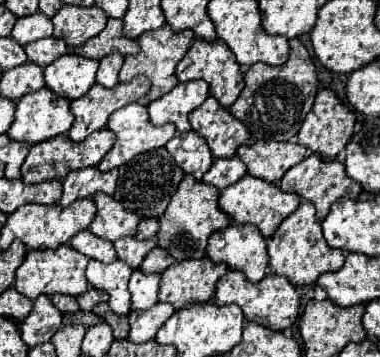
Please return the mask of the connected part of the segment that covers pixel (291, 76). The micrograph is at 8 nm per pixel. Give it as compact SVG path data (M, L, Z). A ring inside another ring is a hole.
M293 38L287 64L283 66L253 64L245 72L245 88L235 100L235 104L229 108L229 112L245 124L253 140L289 142L297 136L307 112L313 106L315 94L317 94L315 64L307 48L297 38Z

